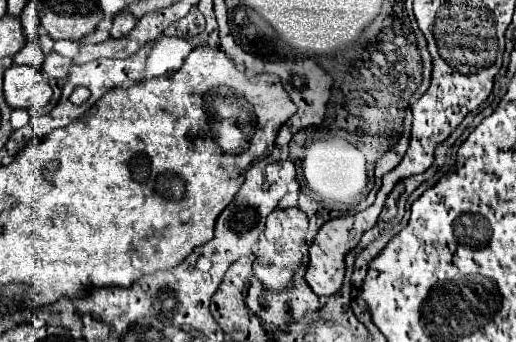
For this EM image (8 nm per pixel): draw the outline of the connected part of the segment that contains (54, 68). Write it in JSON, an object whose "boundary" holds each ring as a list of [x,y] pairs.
{"boundary":[[[51,52],[51,54],[45,58],[43,72],[45,72],[49,78],[65,78],[65,76],[69,74],[69,66],[71,66],[71,60],[69,60],[69,58],[59,56],[57,52]]]}

